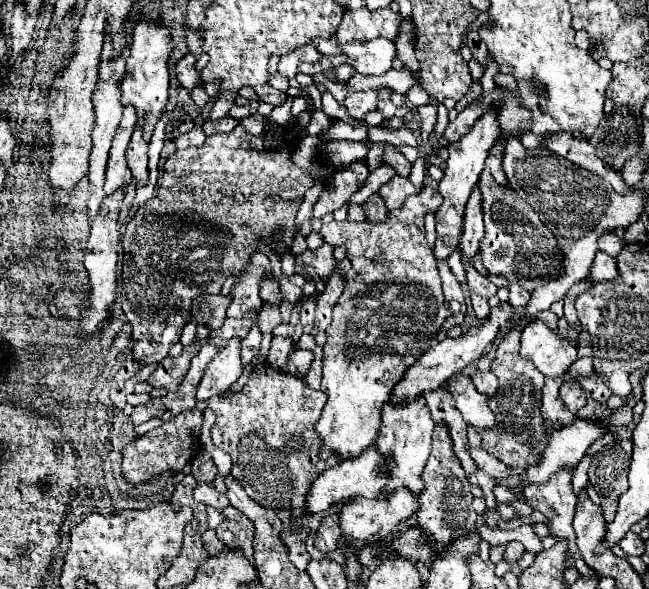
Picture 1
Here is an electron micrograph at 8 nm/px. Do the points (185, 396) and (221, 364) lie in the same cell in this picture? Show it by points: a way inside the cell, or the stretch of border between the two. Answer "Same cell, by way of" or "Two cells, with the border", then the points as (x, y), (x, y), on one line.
Two cells, with the border (196, 400), (196, 391), (205, 368), (218, 354), (219, 350)

